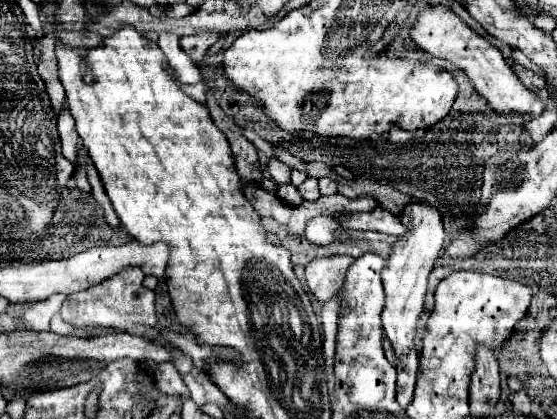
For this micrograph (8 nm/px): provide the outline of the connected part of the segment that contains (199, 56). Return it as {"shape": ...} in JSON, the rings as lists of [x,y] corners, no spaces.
{"shape":[[[200,33],[200,35],[190,35],[190,37],[180,37],[180,47],[190,55],[192,63],[198,65],[204,59],[208,47],[212,47],[220,37],[222,35],[218,33]]]}

